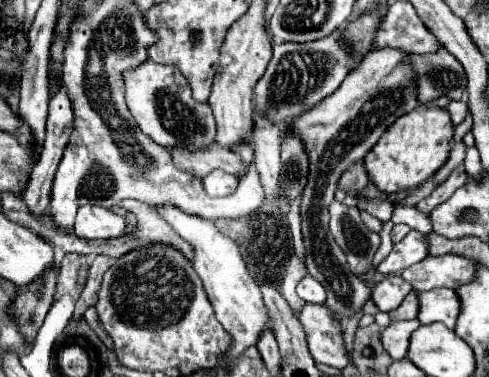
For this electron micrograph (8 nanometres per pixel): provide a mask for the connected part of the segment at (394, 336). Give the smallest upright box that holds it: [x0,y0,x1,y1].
[380,319,420,359]

